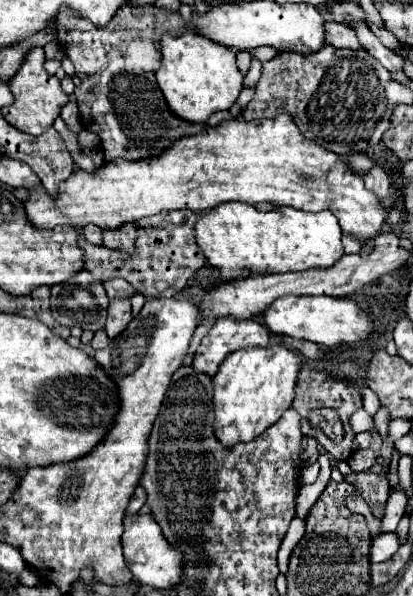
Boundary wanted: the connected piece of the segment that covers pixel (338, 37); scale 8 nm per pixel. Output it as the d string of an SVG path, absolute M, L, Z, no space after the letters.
M325 17L325 31L327 31L327 43L333 47L347 47L347 49L363 49L359 43L355 31L347 25L335 23L333 19Z

